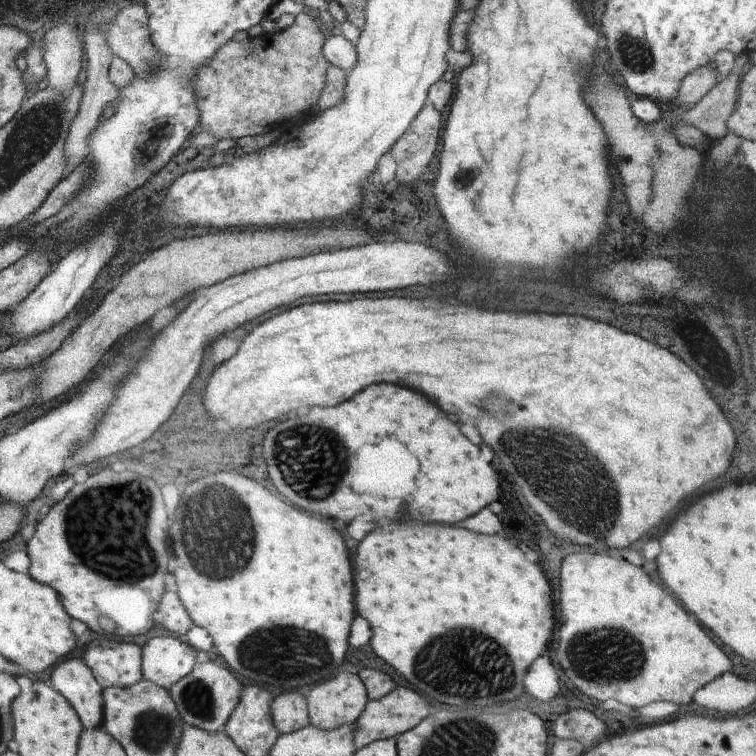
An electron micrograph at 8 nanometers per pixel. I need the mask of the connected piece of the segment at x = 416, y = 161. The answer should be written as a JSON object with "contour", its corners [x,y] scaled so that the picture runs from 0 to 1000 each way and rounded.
{"contour":[[[567,134],[558,140],[558,146],[548,153],[542,169],[524,185],[524,190],[517,196],[519,206],[524,213],[524,229],[521,243],[525,245],[526,239],[532,243],[545,243],[548,238],[553,238],[558,233],[558,228],[566,222],[577,193],[579,193],[579,181],[585,176],[585,156],[582,148],[571,140]]]}

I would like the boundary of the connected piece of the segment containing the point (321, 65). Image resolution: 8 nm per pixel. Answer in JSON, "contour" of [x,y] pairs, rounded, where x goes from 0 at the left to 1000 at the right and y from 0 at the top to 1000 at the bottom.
{"contour":[[[397,16],[390,21],[389,32],[369,44],[349,42],[340,50],[329,49],[320,56],[307,52],[291,61],[283,77],[257,103],[257,122],[265,146],[262,165],[270,169],[269,173],[288,185],[312,185],[320,180],[352,177],[365,164],[385,163],[410,152],[413,139],[419,136],[429,119],[437,87],[426,69],[431,52],[418,28],[407,17]]]}

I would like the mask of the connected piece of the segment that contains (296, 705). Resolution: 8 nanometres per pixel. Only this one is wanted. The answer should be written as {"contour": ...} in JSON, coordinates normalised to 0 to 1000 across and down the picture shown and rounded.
{"contour":[[[378,915],[361,922],[358,947],[372,971],[384,971],[411,958],[406,925],[394,915]]]}

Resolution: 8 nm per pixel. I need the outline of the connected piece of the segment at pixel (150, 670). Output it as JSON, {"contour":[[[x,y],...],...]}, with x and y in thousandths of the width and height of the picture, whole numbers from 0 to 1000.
{"contour":[[[206,841],[187,857],[189,898],[224,913],[259,881],[261,860],[235,844]]]}

